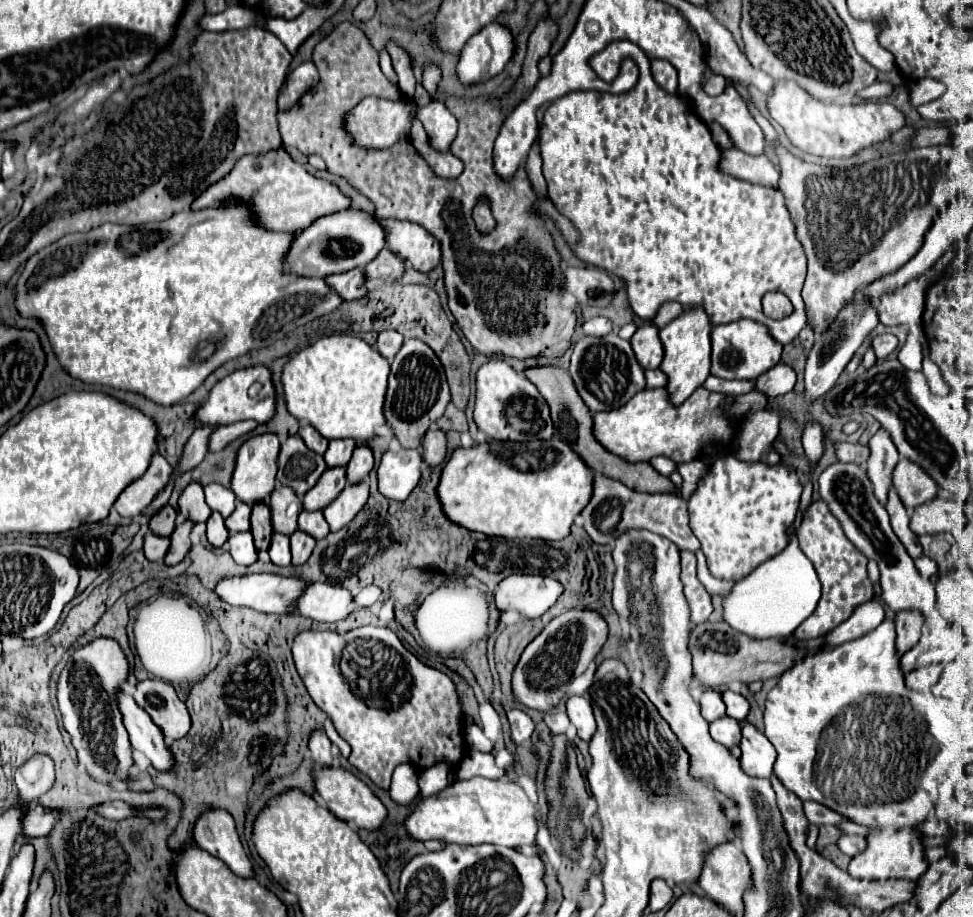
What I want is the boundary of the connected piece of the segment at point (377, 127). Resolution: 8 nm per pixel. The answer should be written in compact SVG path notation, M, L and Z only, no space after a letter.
M378 97L362 99L346 117L346 129L352 133L354 141L366 149L384 149L410 135L410 125L416 115L416 103L388 101Z

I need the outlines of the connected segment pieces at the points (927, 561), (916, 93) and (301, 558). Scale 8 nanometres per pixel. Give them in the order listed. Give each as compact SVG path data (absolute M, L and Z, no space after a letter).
M926 555L918 557L918 559L914 561L914 565L916 565L918 573L920 573L924 579L930 579L932 575L936 575L936 573L938 573L938 565L936 565L936 561L934 561L934 559L930 559L930 557L926 557Z
M936 79L912 81L912 83L908 85L910 105L912 105L912 107L920 107L920 105L924 105L924 103L928 103L928 101L934 101L934 99L938 99L938 97L944 93L944 89L946 89L946 87L944 87L940 81L936 81Z
M296 531L290 535L290 549L292 549L292 565L304 565L312 555L316 539L306 535L304 531Z

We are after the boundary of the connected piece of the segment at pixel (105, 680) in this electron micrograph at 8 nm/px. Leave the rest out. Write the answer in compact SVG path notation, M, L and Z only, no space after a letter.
M98 637L74 651L58 679L56 699L64 729L72 737L78 763L100 783L110 783L110 779L130 781L130 769L134 765L132 745L118 709L118 691L128 681L128 671L128 659L120 643L110 641L110 637Z

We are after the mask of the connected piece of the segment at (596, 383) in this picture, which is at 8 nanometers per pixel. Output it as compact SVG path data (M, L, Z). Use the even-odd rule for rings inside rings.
M610 333L606 337L580 337L580 341L574 345L572 351L570 375L574 379L580 397L584 399L584 403L590 407L592 413L620 409L638 391L646 389L644 369L638 365L630 341L620 339L616 333Z

